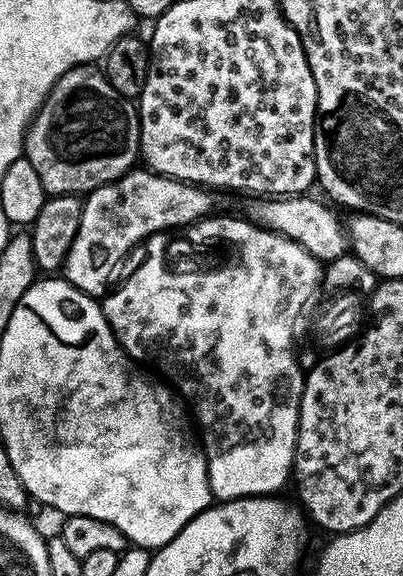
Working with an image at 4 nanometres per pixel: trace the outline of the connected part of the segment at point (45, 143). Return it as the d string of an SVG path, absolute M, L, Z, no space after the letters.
M82 63L60 76L49 97L41 103L41 109L26 131L23 156L31 162L31 166L35 166L39 182L43 182L43 190L49 196L81 196L94 192L104 184L114 184L126 172L132 172L140 151L141 117L138 105L113 89L100 67Z

